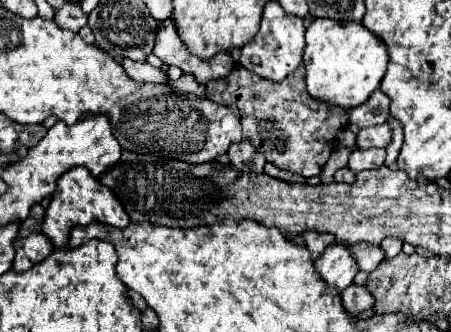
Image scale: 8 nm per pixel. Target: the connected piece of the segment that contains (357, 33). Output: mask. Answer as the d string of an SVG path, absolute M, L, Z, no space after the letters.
M315 19L305 33L303 63L307 67L307 93L323 103L353 109L379 89L387 67L385 45L359 23L337 23L333 19Z

